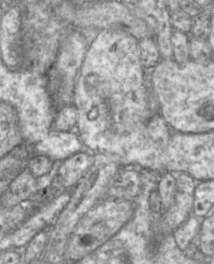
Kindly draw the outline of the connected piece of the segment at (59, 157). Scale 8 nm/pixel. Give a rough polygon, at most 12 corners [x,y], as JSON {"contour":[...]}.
{"contour":[[52,129],[35,154],[62,162],[81,150],[75,132]]}

